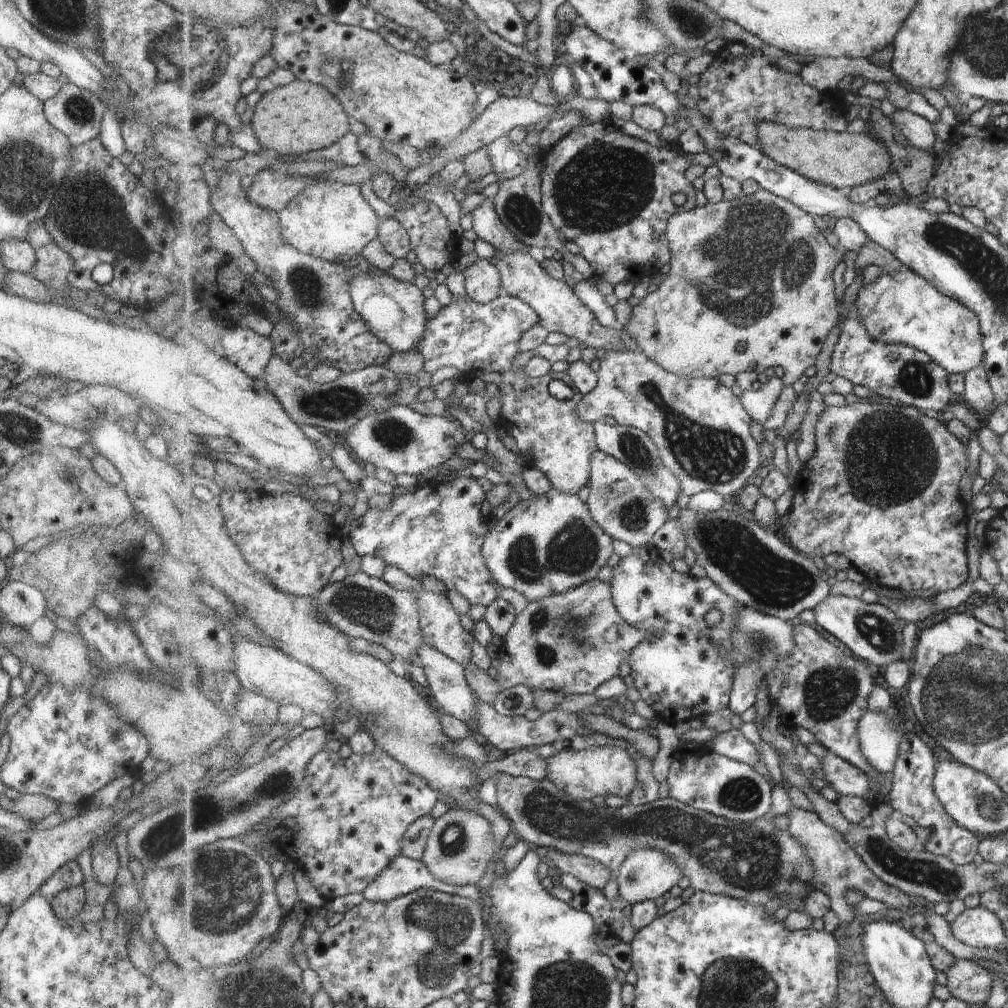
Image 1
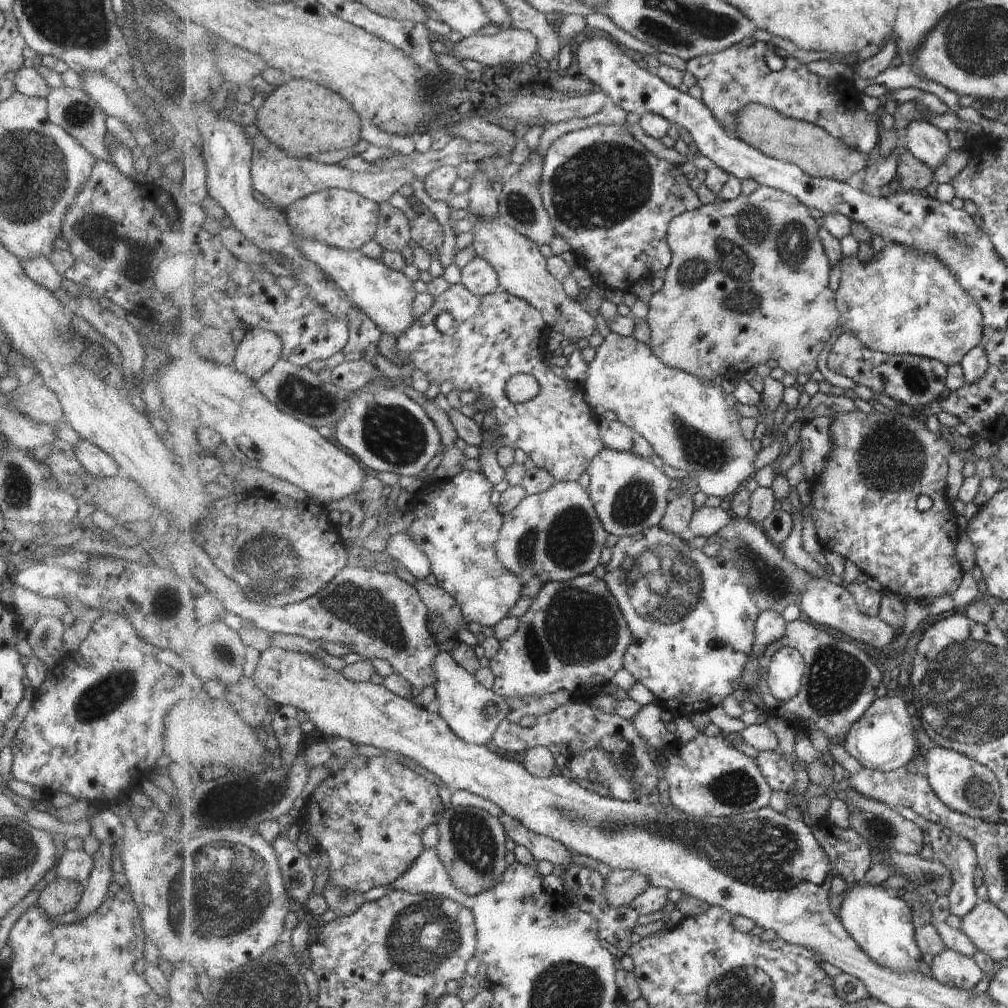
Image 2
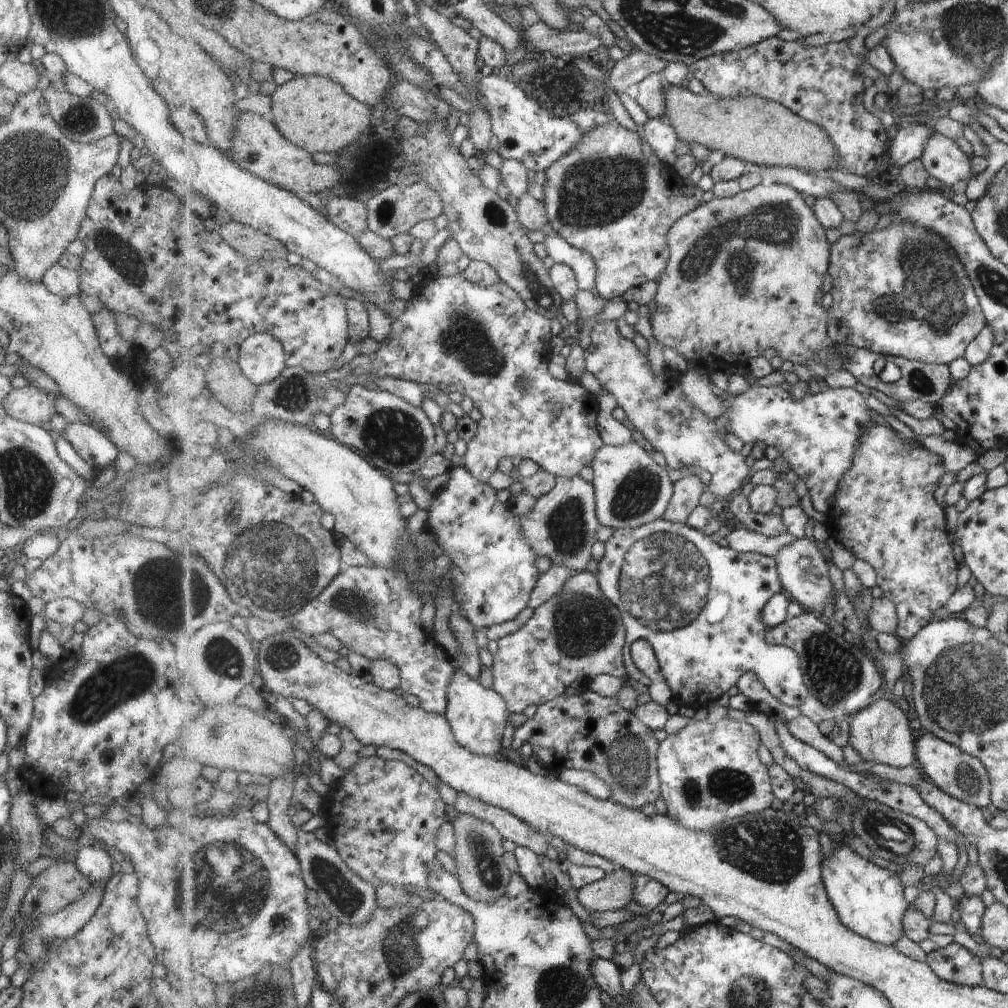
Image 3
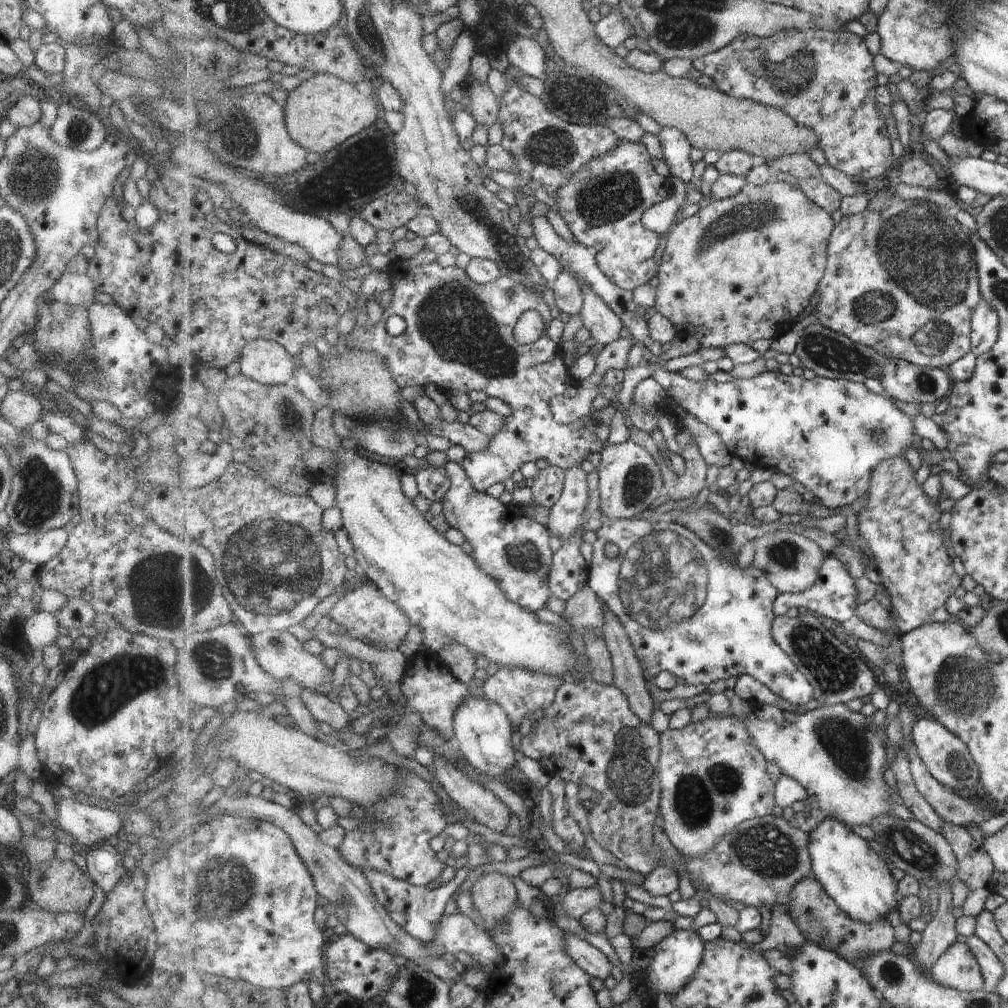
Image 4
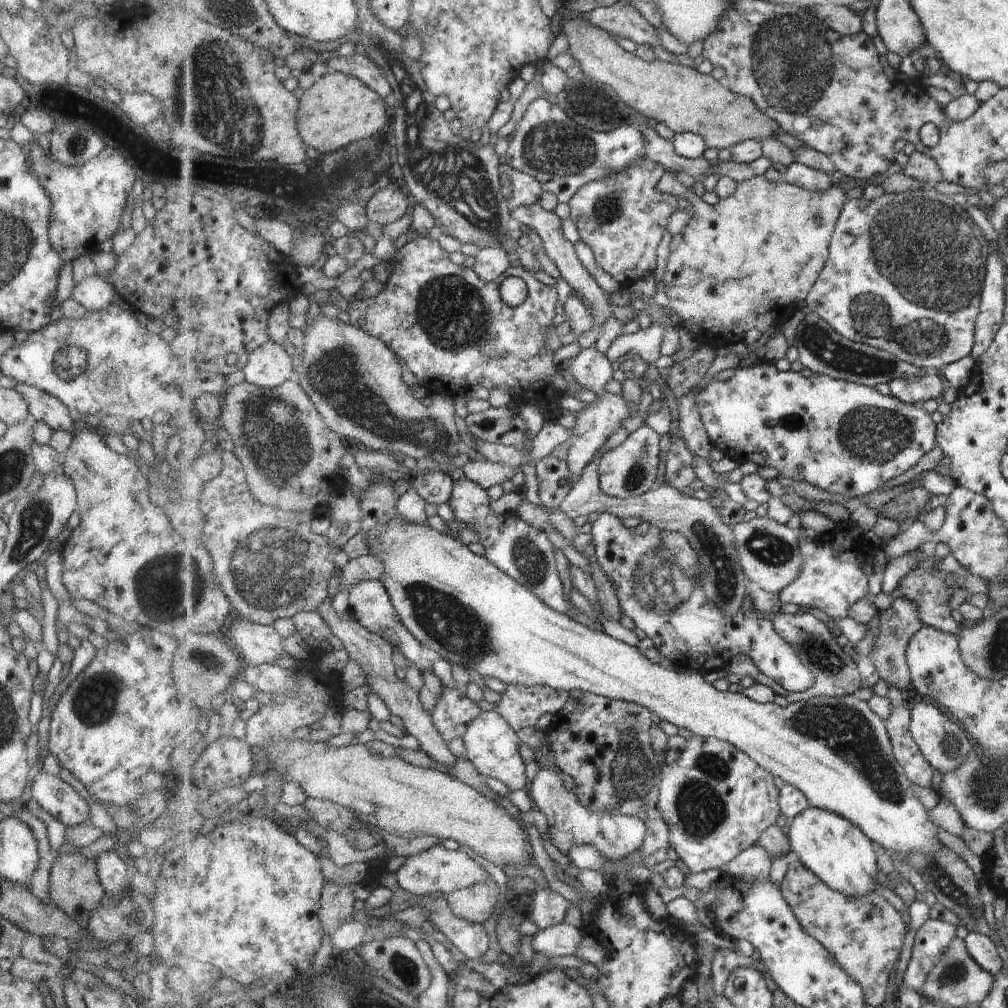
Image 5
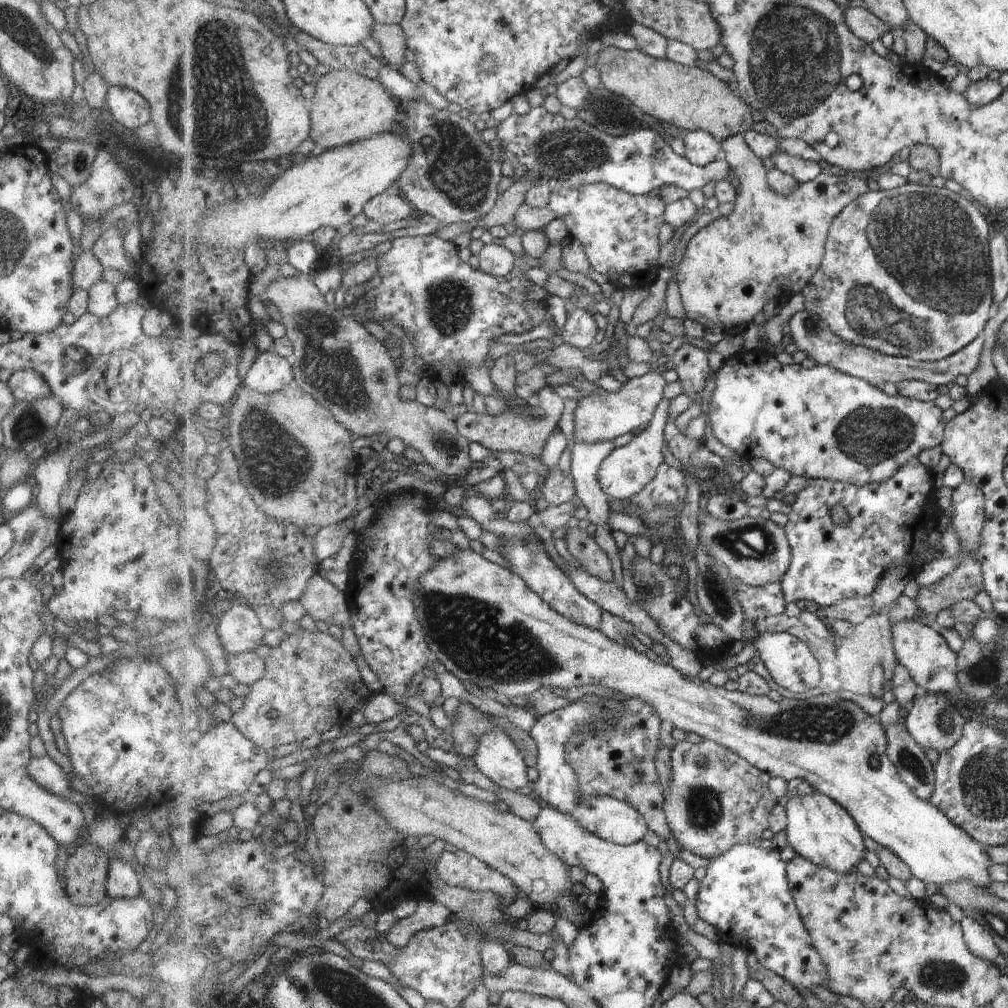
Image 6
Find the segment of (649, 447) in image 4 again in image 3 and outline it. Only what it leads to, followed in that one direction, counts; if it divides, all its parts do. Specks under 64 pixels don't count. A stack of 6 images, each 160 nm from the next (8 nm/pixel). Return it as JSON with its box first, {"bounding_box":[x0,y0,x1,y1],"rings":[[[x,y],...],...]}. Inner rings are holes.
{"bounding_box":[662,474,707,523],"rings":[[[696,474],[674,475],[673,498],[662,519],[674,523],[687,523],[706,489],[707,487],[703,486],[701,478]]]}

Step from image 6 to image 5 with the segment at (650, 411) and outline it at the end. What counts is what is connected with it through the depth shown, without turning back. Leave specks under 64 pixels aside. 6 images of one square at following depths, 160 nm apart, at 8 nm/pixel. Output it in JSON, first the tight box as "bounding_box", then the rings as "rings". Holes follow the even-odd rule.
{"bounding_box":[566,393,638,482],"rings":[[[605,393],[602,397],[598,397],[596,402],[587,404],[585,409],[575,412],[576,425],[572,433],[573,436],[568,440],[569,449],[566,456],[566,463],[572,474],[572,482],[578,481],[578,478],[584,473],[584,468],[595,458],[595,451],[607,442],[607,438],[621,427],[621,420],[625,420],[629,413],[637,414],[638,409],[630,411],[625,398],[621,396]]]}

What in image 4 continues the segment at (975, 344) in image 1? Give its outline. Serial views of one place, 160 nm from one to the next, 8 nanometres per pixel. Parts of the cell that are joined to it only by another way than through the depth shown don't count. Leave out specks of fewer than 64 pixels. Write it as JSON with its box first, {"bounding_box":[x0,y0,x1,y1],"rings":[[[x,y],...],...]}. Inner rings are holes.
{"bounding_box":[813,199,982,369],"rings":[[[896,199],[889,207],[880,212],[865,209],[860,213],[842,217],[833,231],[828,248],[828,266],[825,269],[824,277],[820,280],[818,291],[821,296],[817,308],[813,311],[817,322],[825,328],[848,336],[853,342],[871,347],[887,359],[901,359],[922,367],[947,369],[954,362],[971,353],[973,311],[982,296],[980,295],[979,280],[976,274],[972,235],[965,225],[955,220],[953,212],[944,209],[937,203],[924,202],[920,199]]]}

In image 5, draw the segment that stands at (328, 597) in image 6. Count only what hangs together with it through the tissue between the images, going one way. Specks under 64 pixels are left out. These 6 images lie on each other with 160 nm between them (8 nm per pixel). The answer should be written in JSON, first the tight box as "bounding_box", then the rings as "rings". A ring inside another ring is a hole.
{"bounding_box":[317,598,458,777],"rings":[[[327,598],[317,612],[321,613],[322,617],[332,626],[331,630],[334,636],[342,642],[349,656],[360,665],[361,670],[366,675],[366,684],[384,701],[392,714],[402,719],[405,733],[416,738],[420,748],[439,764],[439,770],[454,777],[453,768],[456,767],[458,760],[453,756],[453,752],[449,750],[449,744],[447,744],[444,736],[435,728],[431,712],[427,711],[422,705],[420,692],[415,690],[407,680],[399,680],[397,674],[395,674],[396,667],[393,660],[391,660],[394,646],[385,637],[369,632],[351,614],[348,614],[346,618],[341,618],[333,610],[333,606],[327,604],[327,601],[331,600],[332,598]]]}

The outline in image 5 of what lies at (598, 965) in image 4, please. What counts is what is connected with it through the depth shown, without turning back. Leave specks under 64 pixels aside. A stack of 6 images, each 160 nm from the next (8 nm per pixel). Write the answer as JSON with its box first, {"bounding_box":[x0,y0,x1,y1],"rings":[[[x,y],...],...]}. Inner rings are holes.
{"bounding_box":[531,923,582,956],"rings":[[[561,923],[540,930],[531,936],[532,950],[552,956],[573,956],[581,948],[582,932],[569,924]]]}

